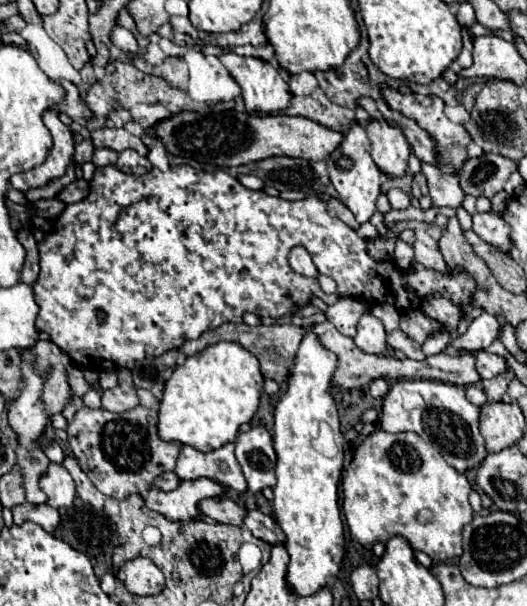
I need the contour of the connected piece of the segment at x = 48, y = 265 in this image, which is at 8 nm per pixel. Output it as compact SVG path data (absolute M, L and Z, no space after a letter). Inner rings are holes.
M116 165L98 167L94 177L88 183L88 195L82 201L64 207L64 211L54 219L52 231L48 231L44 235L44 239L38 243L38 251L40 251L40 275L38 275L38 281L34 283L34 299L40 307L40 313L36 319L36 329L46 333L50 337L50 341L54 341L78 367L92 369L92 371L108 371L108 369L116 371L120 367L132 369L138 361L148 359L148 357L158 357L170 349L178 349L184 341L198 339L204 331L208 331L212 327L218 327L228 321L242 323L244 313L254 313L258 317L284 317L286 313L294 313L294 311L310 305L314 297L322 299L326 305L334 305L336 299L340 299L340 297L360 297L368 305L390 303L400 313L404 313L410 309L420 309L422 301L430 295L442 295L462 309L462 305L472 305L472 297L478 291L474 277L468 271L464 271L462 267L454 267L454 269L448 267L446 273L440 273L436 269L424 267L418 261L412 261L410 269L402 271L390 259L386 259L386 261L372 259L368 255L366 241L360 239L356 235L356 231L352 227L348 227L346 223L342 223L338 217L332 217L328 213L324 201L320 201L316 195L310 195L302 201L286 201L280 197L270 197L264 191L246 189L236 177L228 175L226 171L202 171L202 169L194 169L190 165L176 165L176 167L170 167L170 171L166 171L166 173L162 173L160 169L154 167L142 177L128 175L128 173L120 171ZM296 245L302 245L310 253L318 273L324 273L336 281L336 285L338 285L336 293L328 295L322 291L316 277L304 277L304 275L298 275L292 271L292 267L288 263L288 255L290 255L290 249ZM98 311L106 313L104 319L98 317Z

